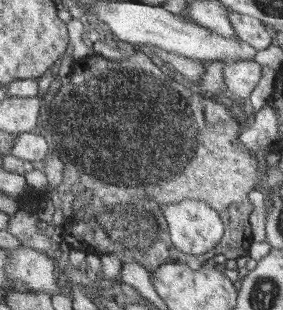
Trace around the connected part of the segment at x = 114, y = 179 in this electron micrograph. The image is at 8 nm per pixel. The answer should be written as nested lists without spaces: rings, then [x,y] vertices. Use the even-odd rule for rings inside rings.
[[[135,53],[121,63],[107,61],[101,55],[73,61],[68,73],[69,83],[59,88],[51,106],[49,121],[45,122],[49,123],[51,149],[59,152],[61,161],[65,164],[64,179],[53,191],[48,185],[42,194],[28,190],[29,194],[25,198],[35,203],[52,192],[54,207],[65,213],[65,231],[60,234],[61,238],[75,249],[98,254],[102,275],[110,280],[119,277],[124,263],[128,261],[139,261],[150,273],[159,265],[177,261],[171,259],[179,257],[179,253],[171,249],[173,241],[170,239],[171,230],[165,209],[181,200],[206,201],[222,217],[225,241],[220,242],[213,253],[222,253],[227,259],[236,259],[249,254],[251,243],[255,241],[255,225],[251,225],[251,217],[255,217],[255,209],[259,209],[259,205],[251,201],[251,193],[255,193],[257,185],[262,186],[266,173],[257,165],[253,151],[247,149],[247,144],[242,141],[242,134],[250,121],[237,121],[229,113],[229,107],[215,103],[215,98],[212,97],[197,97],[195,107],[195,93],[187,89],[187,85],[179,85],[179,81],[175,81],[171,73],[163,73],[163,69],[159,69],[159,63],[157,61],[155,65],[155,61],[151,61],[151,57],[143,53]],[[85,190],[94,193],[92,201],[88,201],[86,207],[74,211],[73,201]]]

